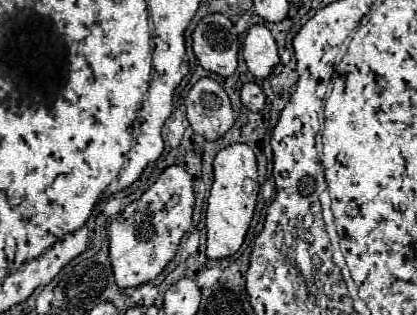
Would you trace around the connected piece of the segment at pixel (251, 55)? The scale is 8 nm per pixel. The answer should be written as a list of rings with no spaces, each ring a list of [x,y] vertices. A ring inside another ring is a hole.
[[[253,25],[247,31],[243,41],[243,57],[249,71],[259,79],[269,77],[273,73],[273,67],[279,65],[275,39],[265,25]]]

